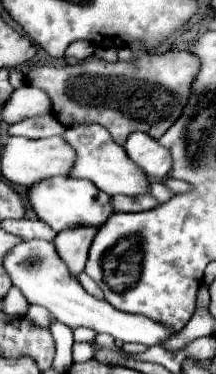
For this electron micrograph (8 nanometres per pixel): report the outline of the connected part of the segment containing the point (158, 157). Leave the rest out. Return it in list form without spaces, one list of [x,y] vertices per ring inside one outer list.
[[[131,133],[123,145],[129,159],[145,171],[147,177],[165,179],[171,169],[171,155],[155,139],[143,133]]]

